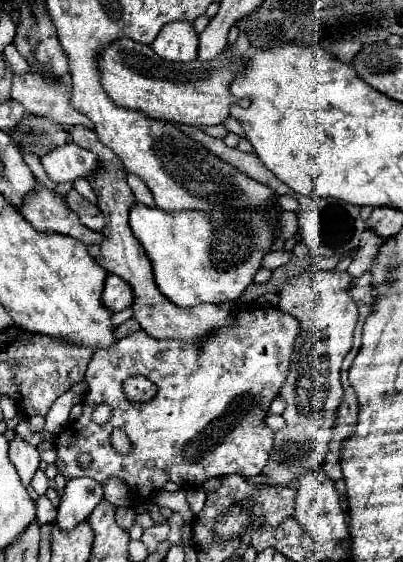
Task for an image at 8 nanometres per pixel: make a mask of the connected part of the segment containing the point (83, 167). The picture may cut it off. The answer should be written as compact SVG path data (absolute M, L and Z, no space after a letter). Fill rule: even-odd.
M74 142L58 146L50 150L42 158L42 166L50 180L58 182L74 182L76 178L84 178L96 170L96 154L80 148Z

